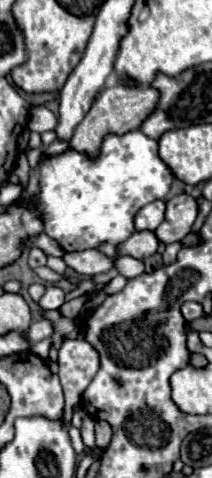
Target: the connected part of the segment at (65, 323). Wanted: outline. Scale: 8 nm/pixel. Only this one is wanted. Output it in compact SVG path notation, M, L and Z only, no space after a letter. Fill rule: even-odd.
M50 310L50 312L44 312L46 318L50 318L54 322L54 346L60 346L62 340L66 338L66 334L70 334L74 330L74 324L70 318L64 318L58 314L58 310Z

